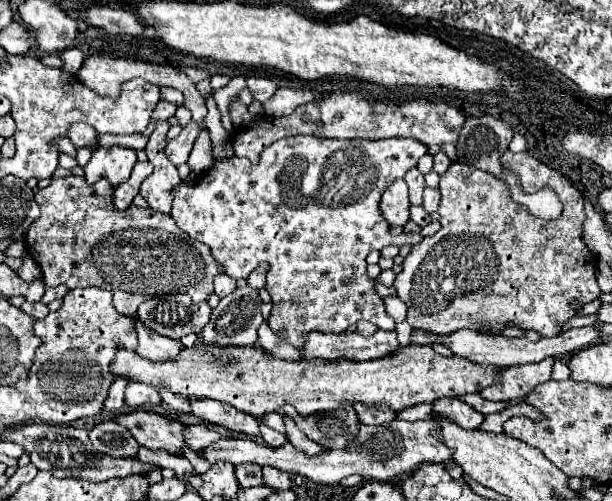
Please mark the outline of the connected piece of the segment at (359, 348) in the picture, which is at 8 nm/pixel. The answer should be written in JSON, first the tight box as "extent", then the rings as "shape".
{"extent":[300,329,398,361],"shape":[[[378,329],[372,337],[362,337],[358,333],[322,333],[310,331],[304,339],[304,347],[300,349],[302,357],[306,359],[354,359],[354,361],[368,361],[382,357],[386,353],[396,351],[398,339],[396,331],[382,331]]]}

